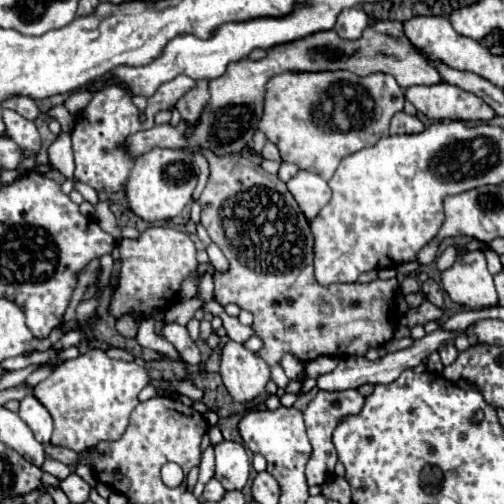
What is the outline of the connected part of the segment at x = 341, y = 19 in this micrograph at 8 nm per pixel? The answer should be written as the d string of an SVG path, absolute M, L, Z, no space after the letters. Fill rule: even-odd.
M344 8L336 20L334 32L344 40L356 40L360 38L366 26L368 26L368 16L362 8Z

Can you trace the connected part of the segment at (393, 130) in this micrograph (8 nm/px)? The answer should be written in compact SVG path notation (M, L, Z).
M396 112L390 122L390 134L414 134L420 130L424 130L424 124L418 120L418 116L406 112Z

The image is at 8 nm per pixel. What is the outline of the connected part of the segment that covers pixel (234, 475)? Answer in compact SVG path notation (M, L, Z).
M224 440L214 446L216 450L216 470L214 478L226 490L242 490L250 476L250 458L240 442Z

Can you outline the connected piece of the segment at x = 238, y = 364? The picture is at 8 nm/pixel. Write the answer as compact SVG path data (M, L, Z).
M228 340L222 346L220 376L236 402L248 402L264 392L264 386L270 380L270 368L256 352Z

